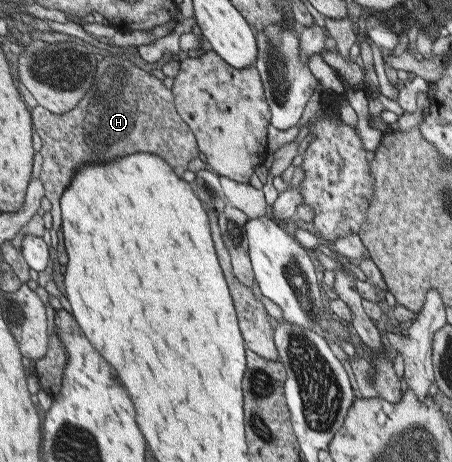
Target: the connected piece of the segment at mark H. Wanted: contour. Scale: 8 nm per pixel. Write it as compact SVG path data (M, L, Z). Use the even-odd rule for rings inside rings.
M111 53L99 58L94 85L84 93L84 96L76 103L76 106L62 114L52 114L49 110L36 105L33 110L33 125L38 128L38 136L41 147L38 153L42 159L41 173L38 176L43 186L43 196L50 201L51 228L49 229L50 246L57 247L57 230L61 228L61 210L59 201L62 193L73 179L74 173L84 165L92 162L107 162L116 160L138 152L146 152L162 158L178 174L186 170L186 164L198 156L193 134L188 132L188 125L184 124L174 112L172 106L172 94L168 88L162 86L160 78L154 78L146 74L144 70L128 62L125 57Z

